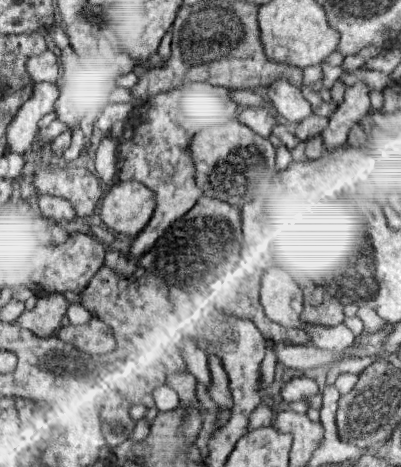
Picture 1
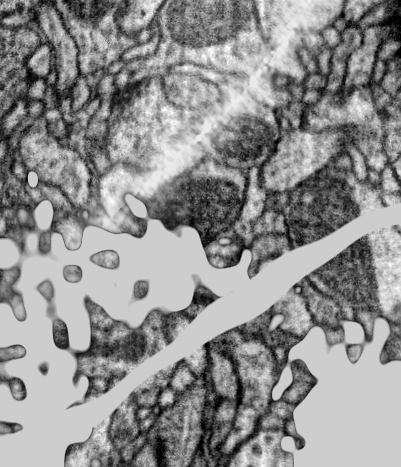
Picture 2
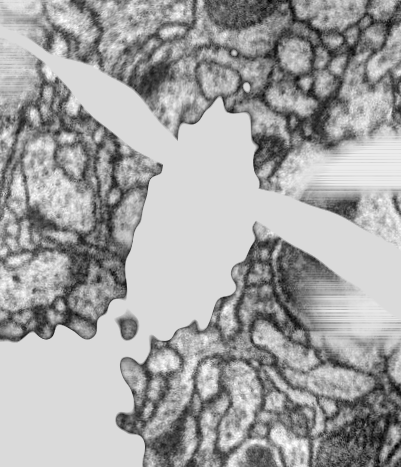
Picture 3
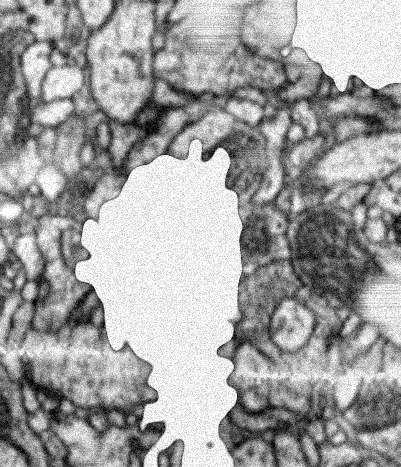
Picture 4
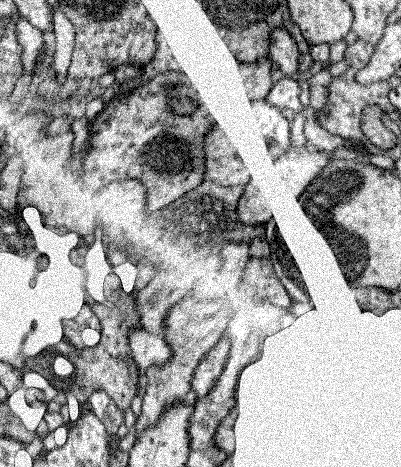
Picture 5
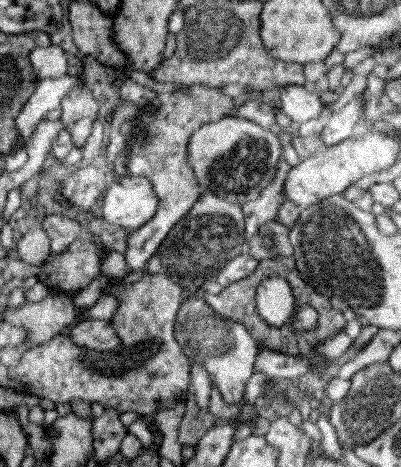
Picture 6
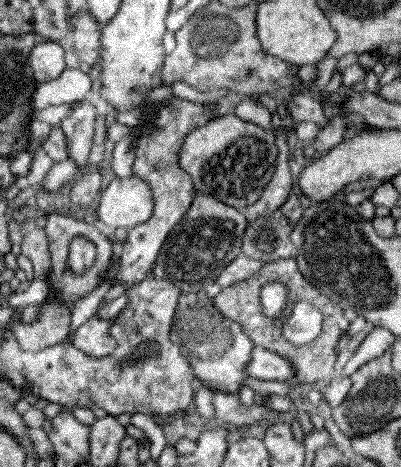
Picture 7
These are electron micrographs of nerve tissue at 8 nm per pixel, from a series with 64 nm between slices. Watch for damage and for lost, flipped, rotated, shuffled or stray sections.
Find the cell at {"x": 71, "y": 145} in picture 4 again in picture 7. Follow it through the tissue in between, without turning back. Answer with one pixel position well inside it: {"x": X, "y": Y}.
{"x": 79, "y": 126}

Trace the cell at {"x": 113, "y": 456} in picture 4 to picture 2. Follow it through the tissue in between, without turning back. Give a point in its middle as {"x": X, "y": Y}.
{"x": 125, "y": 428}

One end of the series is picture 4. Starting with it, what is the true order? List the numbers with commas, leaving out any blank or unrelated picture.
4, 7, 6, 1, 2, 3, 5

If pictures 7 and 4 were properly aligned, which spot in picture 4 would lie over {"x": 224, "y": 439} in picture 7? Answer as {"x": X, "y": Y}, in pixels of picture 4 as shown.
{"x": 233, "y": 439}

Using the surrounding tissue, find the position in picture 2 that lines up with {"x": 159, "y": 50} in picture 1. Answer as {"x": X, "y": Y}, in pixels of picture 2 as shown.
{"x": 148, "y": 33}

